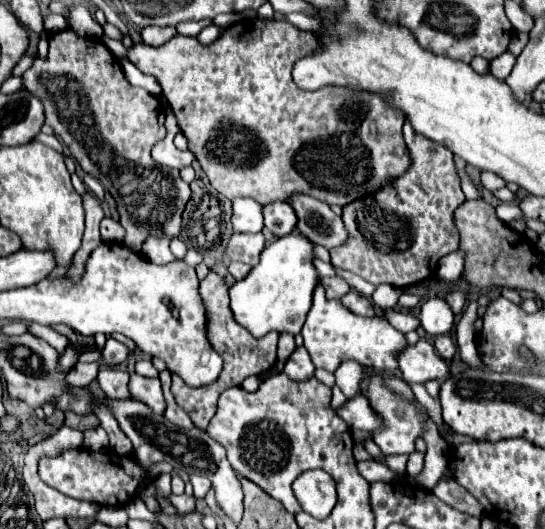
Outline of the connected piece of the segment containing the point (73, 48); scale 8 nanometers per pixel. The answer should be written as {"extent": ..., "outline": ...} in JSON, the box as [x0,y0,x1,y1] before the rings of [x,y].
{"extent":[22,30,192,252],"outline":[[[62,30],[62,32],[50,34],[50,36],[48,36],[48,56],[46,56],[46,60],[42,60],[40,56],[36,56],[34,62],[32,62],[32,66],[22,74],[22,78],[24,78],[24,86],[28,88],[28,92],[34,94],[34,96],[44,104],[46,124],[48,124],[48,126],[54,130],[54,134],[60,136],[60,140],[68,146],[72,158],[82,166],[82,170],[84,170],[86,174],[90,174],[90,176],[94,176],[96,180],[100,180],[102,186],[104,186],[104,188],[112,194],[112,198],[116,200],[116,204],[118,204],[118,214],[120,214],[120,226],[126,230],[126,236],[124,236],[122,244],[124,244],[126,248],[130,248],[132,252],[140,252],[140,248],[142,248],[142,244],[146,242],[148,236],[154,236],[154,238],[168,238],[168,240],[176,238],[176,236],[180,234],[180,228],[182,228],[182,212],[184,212],[184,206],[186,206],[186,202],[188,202],[192,190],[190,190],[190,184],[186,184],[186,182],[180,178],[180,170],[160,166],[160,164],[156,164],[156,162],[152,160],[152,156],[150,156],[152,146],[154,146],[156,142],[160,142],[160,140],[166,136],[164,112],[162,112],[160,100],[158,100],[156,96],[148,94],[146,90],[132,86],[132,84],[124,78],[124,72],[122,72],[122,66],[120,66],[118,58],[116,58],[100,40],[96,40],[96,38],[80,40],[72,30]]]}

